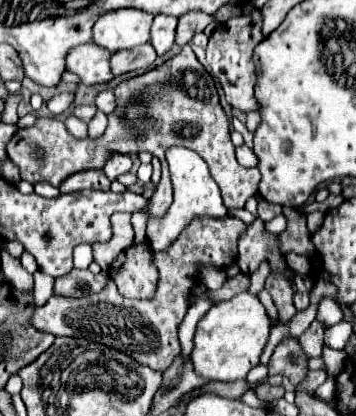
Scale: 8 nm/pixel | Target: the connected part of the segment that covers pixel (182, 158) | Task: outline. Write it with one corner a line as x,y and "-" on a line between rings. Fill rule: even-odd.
170,148
166,152
166,160
171,173
171,182
174,185
174,200
163,217
152,219
148,216
145,238
155,252
168,248
174,242
174,238
180,234
180,228
184,228
198,214
206,214
212,218
226,216
226,206
222,204
220,188
210,176
206,162
194,150
-
206,192
208,192
208,206
206,206

